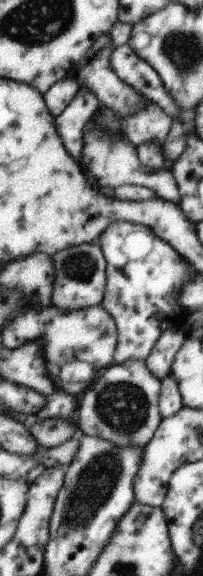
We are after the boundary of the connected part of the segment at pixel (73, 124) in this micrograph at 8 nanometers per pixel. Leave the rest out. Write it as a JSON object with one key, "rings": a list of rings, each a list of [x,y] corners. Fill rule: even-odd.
{"rings":[[[80,86],[74,100],[64,108],[64,112],[56,118],[58,120],[58,134],[66,138],[66,150],[74,154],[74,158],[80,158],[80,130],[84,128],[86,120],[92,120],[94,112],[98,110],[98,100],[94,92],[90,92],[86,86]]]}

